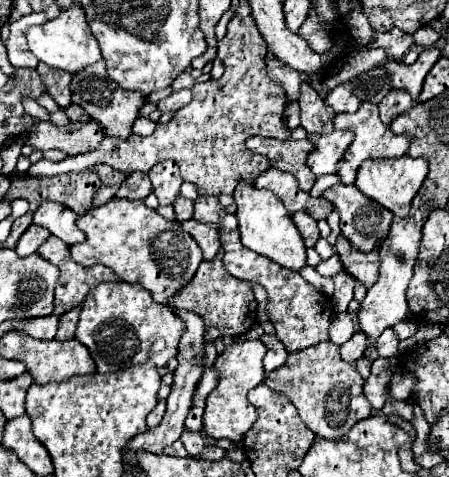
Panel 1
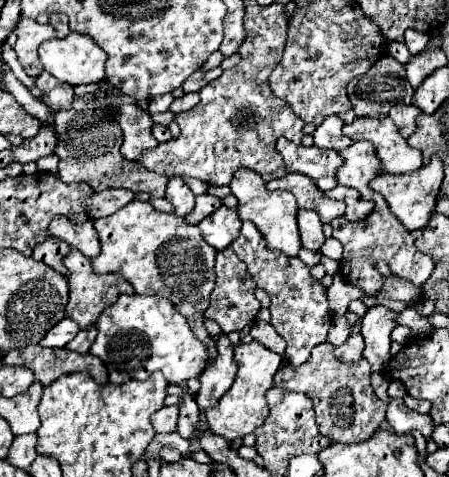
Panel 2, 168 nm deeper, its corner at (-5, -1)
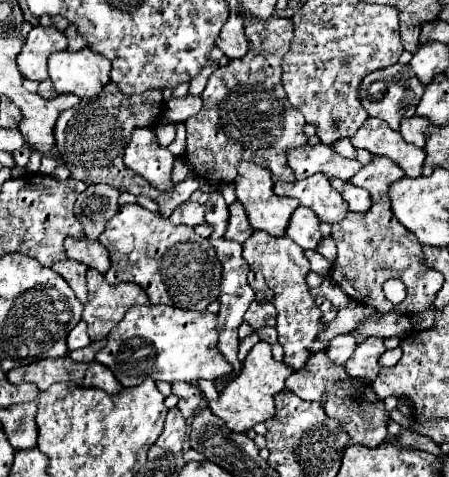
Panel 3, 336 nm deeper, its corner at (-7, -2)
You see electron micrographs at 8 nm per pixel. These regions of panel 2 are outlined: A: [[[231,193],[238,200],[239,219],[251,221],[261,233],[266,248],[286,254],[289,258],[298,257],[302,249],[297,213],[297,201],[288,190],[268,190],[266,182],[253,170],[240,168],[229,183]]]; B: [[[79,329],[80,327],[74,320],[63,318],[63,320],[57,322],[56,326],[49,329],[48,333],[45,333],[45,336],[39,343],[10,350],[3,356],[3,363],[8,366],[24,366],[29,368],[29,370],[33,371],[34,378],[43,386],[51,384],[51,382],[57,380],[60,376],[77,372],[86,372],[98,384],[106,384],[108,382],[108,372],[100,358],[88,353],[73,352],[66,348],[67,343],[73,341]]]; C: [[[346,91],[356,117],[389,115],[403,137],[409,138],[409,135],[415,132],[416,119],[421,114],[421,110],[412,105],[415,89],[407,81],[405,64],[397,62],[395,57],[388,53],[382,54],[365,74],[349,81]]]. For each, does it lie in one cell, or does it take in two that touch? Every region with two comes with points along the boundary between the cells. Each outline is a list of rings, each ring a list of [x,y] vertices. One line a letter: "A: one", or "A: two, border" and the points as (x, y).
A: one
B: two, border (37, 343), (48, 347), (65, 347)
C: two, border (411, 105), (396, 104), (388, 111), (388, 114)

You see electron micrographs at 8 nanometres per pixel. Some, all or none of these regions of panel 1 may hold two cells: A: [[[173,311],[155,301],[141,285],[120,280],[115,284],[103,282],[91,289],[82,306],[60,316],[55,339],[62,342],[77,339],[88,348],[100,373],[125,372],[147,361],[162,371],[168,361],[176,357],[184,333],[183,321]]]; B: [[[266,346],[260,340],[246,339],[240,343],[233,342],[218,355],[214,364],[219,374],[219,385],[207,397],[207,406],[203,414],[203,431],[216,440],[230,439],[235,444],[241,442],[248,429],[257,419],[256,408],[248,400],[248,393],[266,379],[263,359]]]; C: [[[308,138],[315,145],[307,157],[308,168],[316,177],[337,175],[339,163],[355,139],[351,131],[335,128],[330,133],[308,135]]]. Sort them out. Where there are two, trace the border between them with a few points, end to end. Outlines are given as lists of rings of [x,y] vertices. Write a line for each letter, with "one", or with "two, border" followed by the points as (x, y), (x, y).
A: two, border (81, 306), (76, 323), (75, 338)
B: one
C: one

